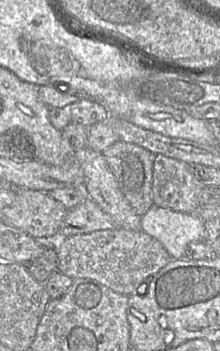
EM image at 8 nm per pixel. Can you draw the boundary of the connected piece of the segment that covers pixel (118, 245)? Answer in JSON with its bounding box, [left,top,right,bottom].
[57,228,172,295]

